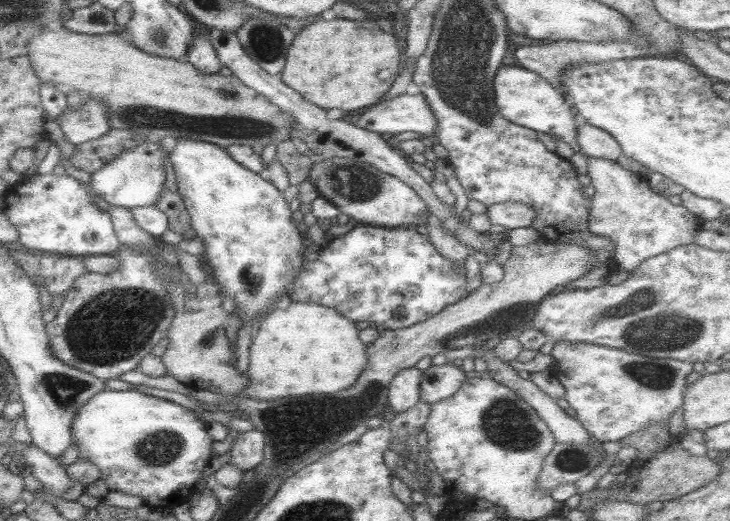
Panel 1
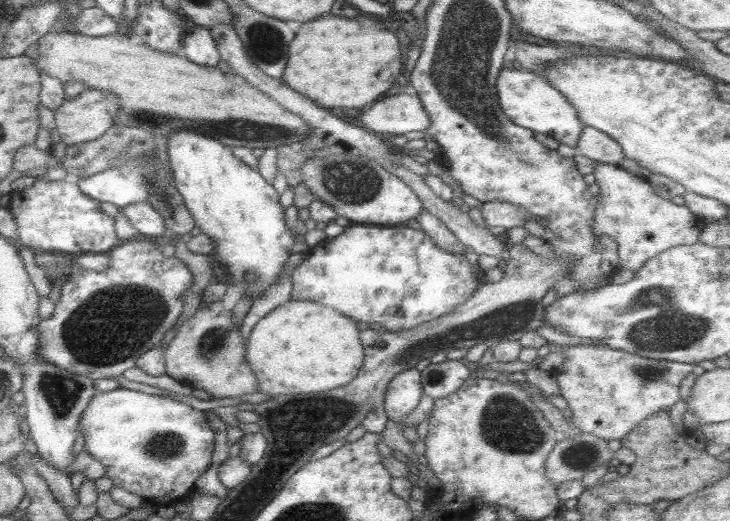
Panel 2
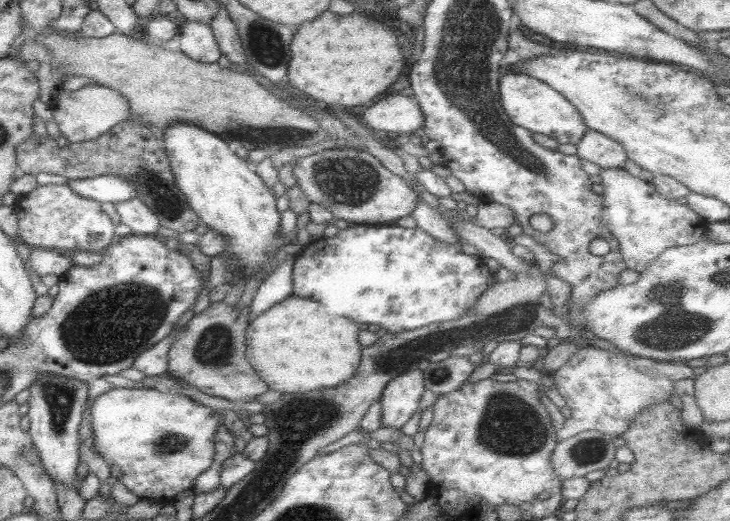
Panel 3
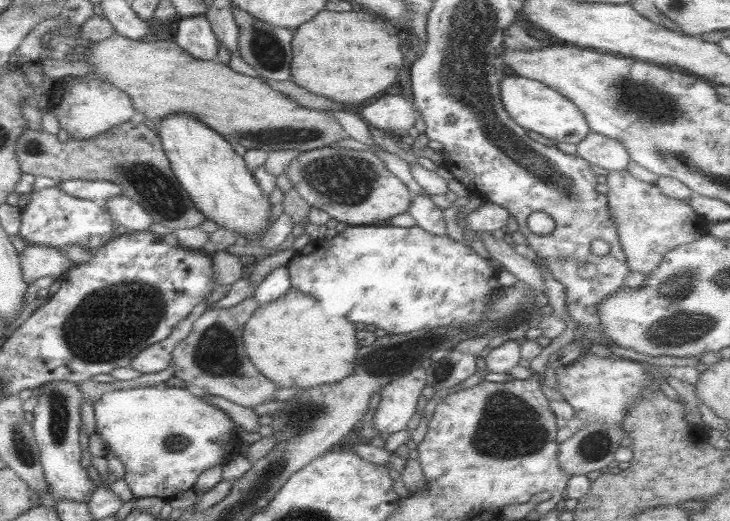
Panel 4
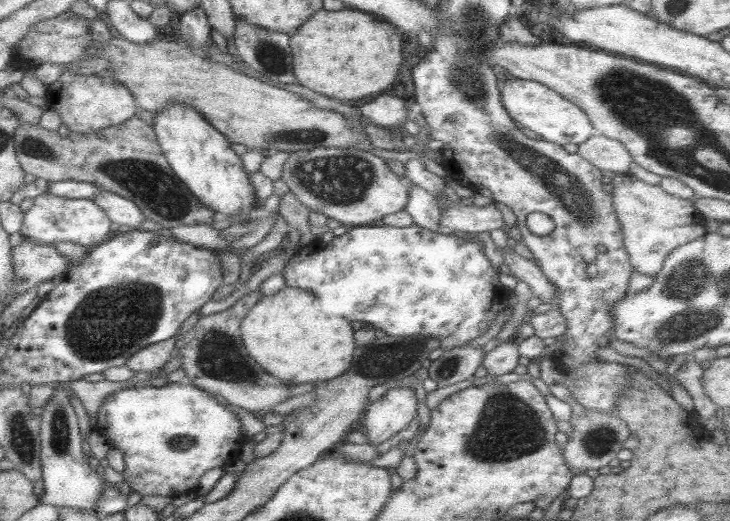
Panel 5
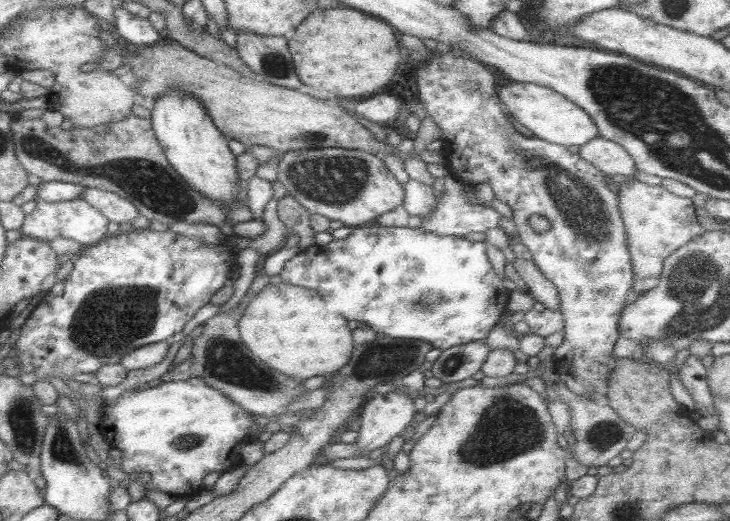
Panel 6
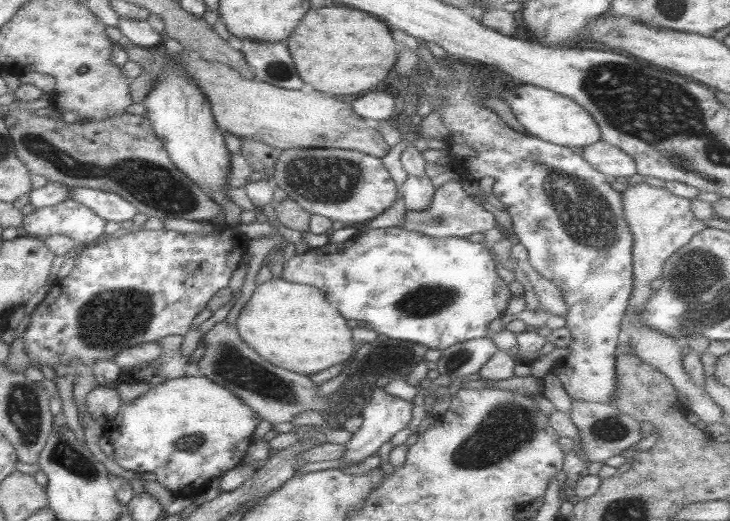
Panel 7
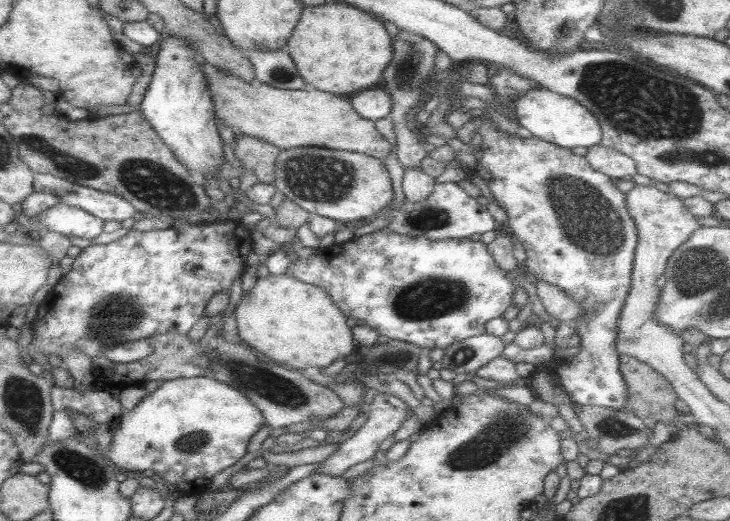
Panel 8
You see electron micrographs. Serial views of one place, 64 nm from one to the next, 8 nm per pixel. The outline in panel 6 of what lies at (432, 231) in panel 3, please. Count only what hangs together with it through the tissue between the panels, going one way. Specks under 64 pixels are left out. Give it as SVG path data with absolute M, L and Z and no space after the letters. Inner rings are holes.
M411 180L403 183L402 206L414 221L427 217L435 209L437 193L429 185Z

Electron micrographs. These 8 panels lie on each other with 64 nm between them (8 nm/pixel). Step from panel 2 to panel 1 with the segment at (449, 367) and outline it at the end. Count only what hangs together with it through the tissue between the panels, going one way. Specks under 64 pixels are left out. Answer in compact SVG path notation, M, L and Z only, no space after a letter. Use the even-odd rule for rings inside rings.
M446 362L443 365L430 365L422 370L419 399L430 406L453 395L463 382L465 372L458 362Z

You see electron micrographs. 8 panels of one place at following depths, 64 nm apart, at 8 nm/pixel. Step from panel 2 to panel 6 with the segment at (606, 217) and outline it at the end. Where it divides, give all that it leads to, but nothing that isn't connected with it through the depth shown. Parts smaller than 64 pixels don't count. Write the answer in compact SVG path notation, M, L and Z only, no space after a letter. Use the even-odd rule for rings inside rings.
M627 180L617 184L617 209L621 215L627 252L635 279L659 276L662 262L674 250L702 233L691 199L670 194L660 184L649 185Z

